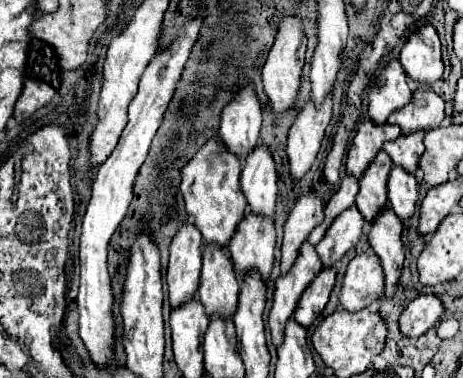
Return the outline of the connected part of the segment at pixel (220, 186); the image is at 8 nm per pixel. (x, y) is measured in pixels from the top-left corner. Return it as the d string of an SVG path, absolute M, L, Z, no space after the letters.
M212 137L182 169L180 191L184 195L188 215L194 219L192 223L196 223L196 227L202 233L204 245L216 243L220 247L228 247L228 241L232 241L236 225L246 215L246 197L240 189L240 171L240 159L228 153L218 137Z

